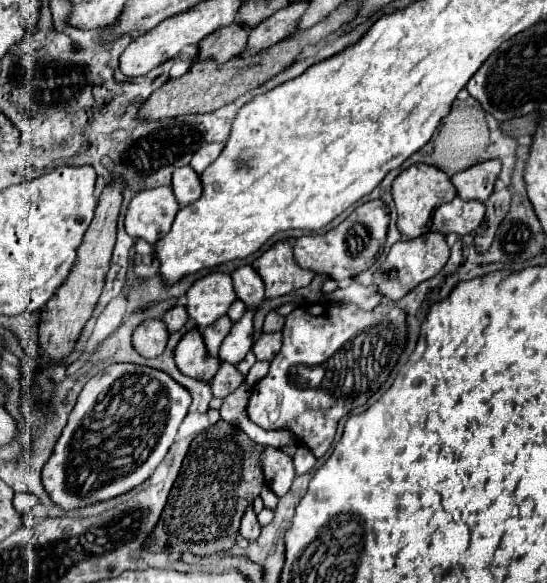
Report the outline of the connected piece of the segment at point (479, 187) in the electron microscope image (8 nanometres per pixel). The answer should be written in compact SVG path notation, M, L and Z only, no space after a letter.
M487 160L487 162L475 164L459 174L455 174L451 180L453 180L461 200L485 202L493 192L499 172L501 172L501 160Z

